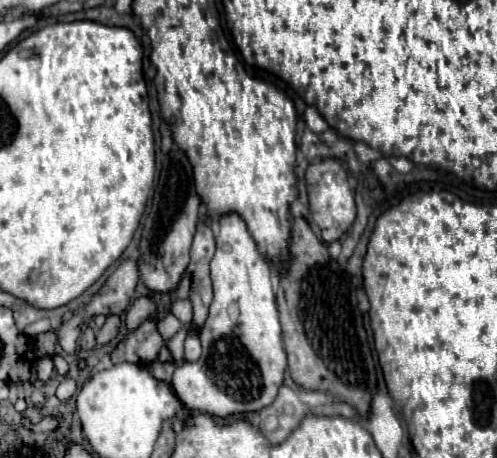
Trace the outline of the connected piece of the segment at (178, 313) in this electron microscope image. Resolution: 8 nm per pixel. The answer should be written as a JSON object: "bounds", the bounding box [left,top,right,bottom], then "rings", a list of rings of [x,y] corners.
{"bounds":[172,300,192,324],"rings":[[[176,300],[172,304],[172,314],[182,322],[188,324],[192,320],[192,304],[188,300]]]}

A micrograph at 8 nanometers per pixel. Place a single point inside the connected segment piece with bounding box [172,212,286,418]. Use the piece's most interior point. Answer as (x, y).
(242, 365)

